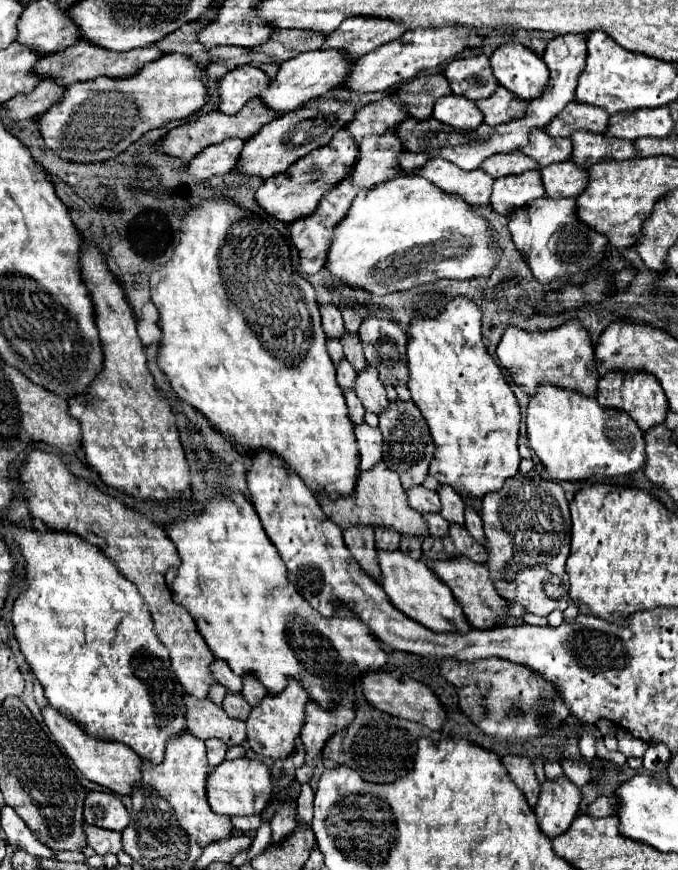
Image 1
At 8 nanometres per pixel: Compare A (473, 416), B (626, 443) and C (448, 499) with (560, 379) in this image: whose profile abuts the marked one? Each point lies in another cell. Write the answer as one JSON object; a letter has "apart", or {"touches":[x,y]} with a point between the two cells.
{"A":{"touches":[503,369]},"B":{"touches":[563,387]},"C":"apart"}

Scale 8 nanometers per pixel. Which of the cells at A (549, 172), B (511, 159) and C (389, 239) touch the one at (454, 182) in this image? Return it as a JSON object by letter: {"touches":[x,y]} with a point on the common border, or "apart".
{"A":"apart","B":{"touches":[487,173]},"C":{"touches":[447,191]}}

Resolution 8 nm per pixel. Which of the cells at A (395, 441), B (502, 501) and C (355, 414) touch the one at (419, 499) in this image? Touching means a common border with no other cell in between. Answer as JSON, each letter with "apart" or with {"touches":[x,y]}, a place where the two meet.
{"A":{"touches":[414,486]},"B":"apart","C":"apart"}

